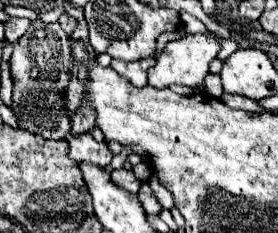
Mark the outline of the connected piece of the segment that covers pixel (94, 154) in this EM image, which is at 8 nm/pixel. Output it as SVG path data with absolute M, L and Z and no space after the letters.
M71 132L65 136L65 142L69 144L69 158L75 162L91 162L101 168L111 164L111 150L107 148L107 142L97 142L89 132L81 136L73 136Z

